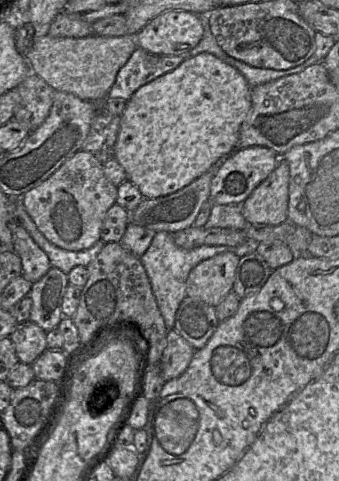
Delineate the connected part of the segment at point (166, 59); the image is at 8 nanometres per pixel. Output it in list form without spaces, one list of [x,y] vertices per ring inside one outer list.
[[[137,47],[127,63],[119,70],[107,99],[128,101],[143,85],[176,69],[189,55],[154,55]]]

